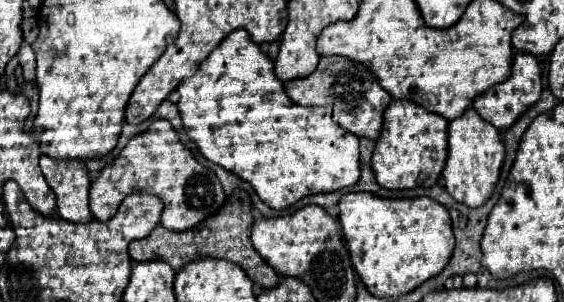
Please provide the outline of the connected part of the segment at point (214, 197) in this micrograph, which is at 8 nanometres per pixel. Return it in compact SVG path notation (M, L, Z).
M155 119L147 131L131 137L119 157L101 169L89 189L89 207L93 217L101 221L109 219L115 215L123 197L135 191L153 193L163 201L161 225L171 231L187 231L195 227L205 217L211 217L225 201L217 175L193 159L191 151L181 145L167 119Z

